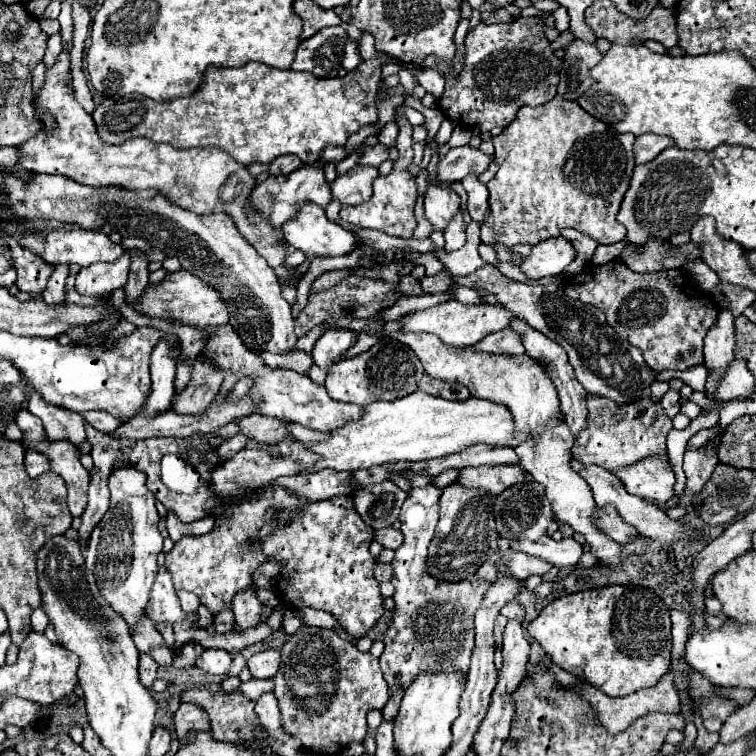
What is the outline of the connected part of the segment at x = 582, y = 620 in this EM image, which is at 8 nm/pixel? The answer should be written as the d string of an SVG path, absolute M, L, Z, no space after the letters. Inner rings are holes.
M610 585L564 595L548 603L526 629L560 669L574 673L608 697L652 687L670 667L670 609L646 587Z

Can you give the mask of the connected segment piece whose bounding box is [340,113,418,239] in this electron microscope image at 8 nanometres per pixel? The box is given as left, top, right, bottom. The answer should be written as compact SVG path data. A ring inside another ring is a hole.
M400 113L396 123L400 125L400 133L396 139L396 149L398 149L400 157L394 161L394 169L388 175L382 175L374 181L374 195L370 201L366 201L362 205L342 207L340 217L346 219L348 223L358 225L358 227L370 227L370 229L384 231L386 235L392 235L392 237L410 239L414 229L416 229L414 203L416 203L416 193L418 193L414 175L408 171L408 167L412 165L412 157L414 157L414 153L412 153L412 125L404 117L404 113Z

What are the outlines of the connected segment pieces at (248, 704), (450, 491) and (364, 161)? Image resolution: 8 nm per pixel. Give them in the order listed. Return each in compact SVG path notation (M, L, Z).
M190 689L182 693L182 703L194 703L198 707L202 707L208 717L210 717L210 725L212 725L212 735L216 741L230 741L230 743L252 743L254 741L254 729L260 725L258 717L254 713L254 701L248 699L240 689L226 693L226 691L208 691L208 689Z
M452 483L442 489L440 521L428 549L428 573L442 581L470 579L482 563L498 551L498 531L494 523L494 495L486 489L468 489Z
M374 145L374 147L362 147L364 153L358 161L358 165L372 165L372 167L380 167L382 161L388 159L388 147L384 145Z

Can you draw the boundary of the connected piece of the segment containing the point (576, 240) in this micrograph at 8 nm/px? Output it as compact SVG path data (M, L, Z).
M562 229L560 235L570 239L572 245L576 247L576 261L568 267L568 275L578 275L584 269L584 263L590 263L598 243L592 237L586 237L586 235L582 235L582 233L574 231L574 229Z

